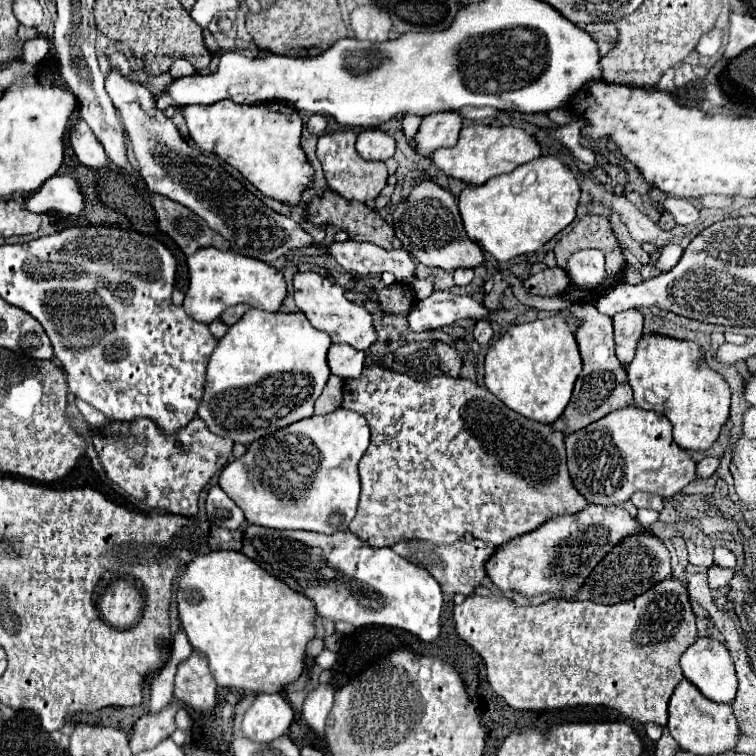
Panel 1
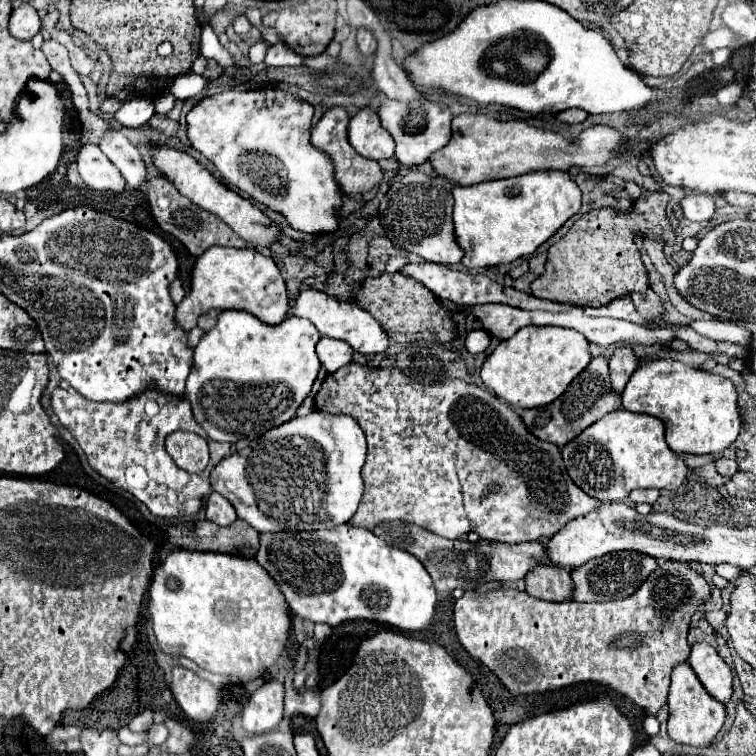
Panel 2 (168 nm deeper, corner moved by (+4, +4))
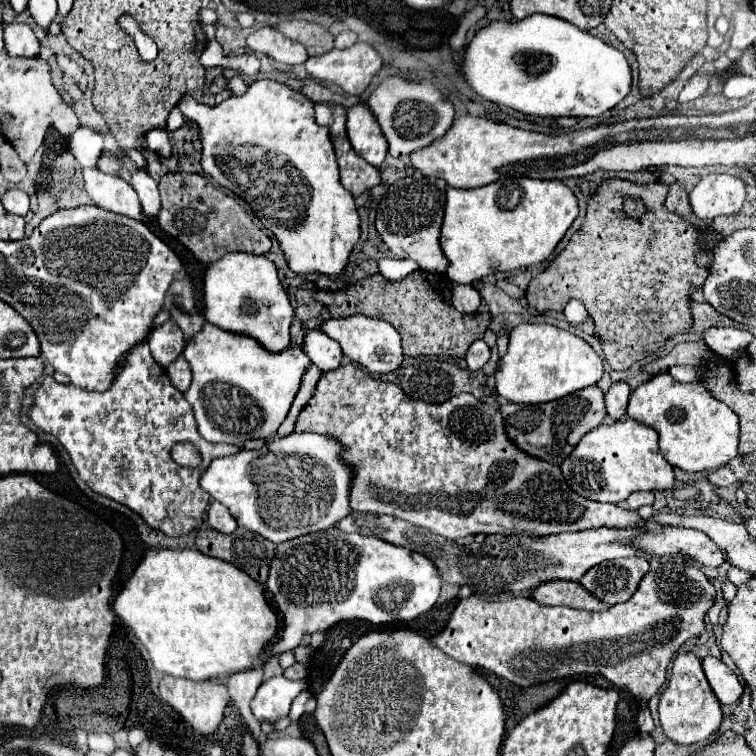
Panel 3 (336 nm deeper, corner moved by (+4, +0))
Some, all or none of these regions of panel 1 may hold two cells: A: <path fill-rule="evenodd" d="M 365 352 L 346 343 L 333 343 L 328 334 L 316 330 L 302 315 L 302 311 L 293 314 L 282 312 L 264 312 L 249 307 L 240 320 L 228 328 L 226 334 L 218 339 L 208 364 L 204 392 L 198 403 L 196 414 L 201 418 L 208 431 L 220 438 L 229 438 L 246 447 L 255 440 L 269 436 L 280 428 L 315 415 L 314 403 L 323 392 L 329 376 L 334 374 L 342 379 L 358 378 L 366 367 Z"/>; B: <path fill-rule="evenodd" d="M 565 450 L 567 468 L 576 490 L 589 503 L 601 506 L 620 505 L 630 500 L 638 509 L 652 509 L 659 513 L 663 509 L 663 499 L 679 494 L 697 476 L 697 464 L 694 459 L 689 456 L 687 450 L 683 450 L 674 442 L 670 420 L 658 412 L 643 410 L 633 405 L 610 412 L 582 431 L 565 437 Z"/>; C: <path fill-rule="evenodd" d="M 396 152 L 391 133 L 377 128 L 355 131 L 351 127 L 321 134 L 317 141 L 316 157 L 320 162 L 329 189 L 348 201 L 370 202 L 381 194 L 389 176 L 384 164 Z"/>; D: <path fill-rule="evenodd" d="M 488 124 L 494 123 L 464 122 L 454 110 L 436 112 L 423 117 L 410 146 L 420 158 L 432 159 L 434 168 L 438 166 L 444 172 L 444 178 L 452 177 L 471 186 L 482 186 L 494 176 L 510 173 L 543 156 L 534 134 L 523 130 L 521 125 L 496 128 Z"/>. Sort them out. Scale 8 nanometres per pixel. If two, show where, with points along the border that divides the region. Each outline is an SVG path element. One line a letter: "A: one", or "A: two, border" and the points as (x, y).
A: two, border (333, 343), (326, 353), (327, 366), (331, 373)
B: two, border (630, 499), (638, 490), (655, 493), (662, 499)
C: two, border (358, 131), (354, 142), (355, 150), (365, 159), (383, 161)
D: two, border (464, 122), (459, 130), (455, 144), (448, 147), (440, 147), (432, 154), (431, 158)

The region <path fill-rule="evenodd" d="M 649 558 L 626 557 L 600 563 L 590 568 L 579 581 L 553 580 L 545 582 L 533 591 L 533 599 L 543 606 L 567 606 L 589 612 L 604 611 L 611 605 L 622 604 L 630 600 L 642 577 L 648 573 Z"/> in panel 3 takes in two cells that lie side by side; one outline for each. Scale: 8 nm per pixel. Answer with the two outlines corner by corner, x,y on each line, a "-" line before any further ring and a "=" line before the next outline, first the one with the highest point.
636,556
600,563
580,578
580,584
605,604
622,604
632,598
640,580
648,573
648,559
=
553,580
533,591
533,599
543,606
567,606
589,612
604,611
611,605
592,596
580,581

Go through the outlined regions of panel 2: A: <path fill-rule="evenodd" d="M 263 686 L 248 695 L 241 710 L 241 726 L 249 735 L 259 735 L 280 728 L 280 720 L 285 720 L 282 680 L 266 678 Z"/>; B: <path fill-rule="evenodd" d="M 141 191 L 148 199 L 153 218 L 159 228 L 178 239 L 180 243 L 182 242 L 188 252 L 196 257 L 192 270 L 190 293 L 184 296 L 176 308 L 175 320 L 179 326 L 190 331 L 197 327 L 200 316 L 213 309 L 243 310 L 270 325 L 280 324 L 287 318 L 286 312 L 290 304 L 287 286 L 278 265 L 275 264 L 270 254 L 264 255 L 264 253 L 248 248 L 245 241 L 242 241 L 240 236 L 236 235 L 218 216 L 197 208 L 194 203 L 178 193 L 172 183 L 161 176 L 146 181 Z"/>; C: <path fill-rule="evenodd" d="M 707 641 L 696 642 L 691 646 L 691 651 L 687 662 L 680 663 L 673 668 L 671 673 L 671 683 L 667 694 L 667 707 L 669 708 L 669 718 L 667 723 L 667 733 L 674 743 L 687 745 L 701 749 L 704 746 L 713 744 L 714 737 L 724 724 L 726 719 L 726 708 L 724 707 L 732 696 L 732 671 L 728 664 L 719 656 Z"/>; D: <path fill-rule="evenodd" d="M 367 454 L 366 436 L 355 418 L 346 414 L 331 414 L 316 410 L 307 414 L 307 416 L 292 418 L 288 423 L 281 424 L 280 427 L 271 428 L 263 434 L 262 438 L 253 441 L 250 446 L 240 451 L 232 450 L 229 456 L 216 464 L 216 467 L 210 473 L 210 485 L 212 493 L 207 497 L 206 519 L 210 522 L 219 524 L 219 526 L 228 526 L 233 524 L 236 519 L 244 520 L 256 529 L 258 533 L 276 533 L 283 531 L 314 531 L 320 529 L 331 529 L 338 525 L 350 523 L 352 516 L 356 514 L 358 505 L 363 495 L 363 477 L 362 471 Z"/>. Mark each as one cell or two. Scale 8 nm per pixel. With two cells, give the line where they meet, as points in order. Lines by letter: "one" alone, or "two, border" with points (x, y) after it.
A: one
B: two, border (247, 247), (215, 244), (210, 245), (196, 257)
C: two, border (687, 660), (688, 665), (701, 685), (717, 701), (723, 704)
D: two, border (213, 491), (221, 493), (227, 499), (235, 509), (238, 518)

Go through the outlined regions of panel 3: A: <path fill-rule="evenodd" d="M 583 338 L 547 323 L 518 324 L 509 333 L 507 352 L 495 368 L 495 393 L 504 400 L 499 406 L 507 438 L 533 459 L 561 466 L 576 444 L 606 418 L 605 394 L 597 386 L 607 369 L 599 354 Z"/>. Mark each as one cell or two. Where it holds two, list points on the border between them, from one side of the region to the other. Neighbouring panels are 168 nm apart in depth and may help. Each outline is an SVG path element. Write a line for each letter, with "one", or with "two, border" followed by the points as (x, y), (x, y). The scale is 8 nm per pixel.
A: two, border (596, 385), (589, 385), (563, 397), (542, 403), (520, 404), (514, 401), (504, 402)

